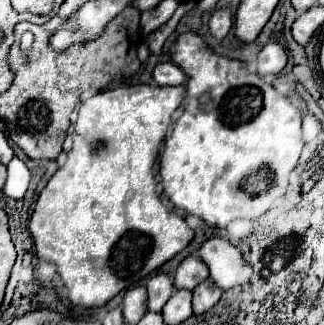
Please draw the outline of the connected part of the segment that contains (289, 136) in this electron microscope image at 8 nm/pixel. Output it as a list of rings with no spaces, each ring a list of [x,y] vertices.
[[[194,31],[178,35],[170,45],[168,57],[188,75],[188,97],[184,113],[174,123],[172,135],[166,139],[166,149],[160,163],[160,177],[166,197],[178,209],[202,217],[212,227],[226,227],[230,221],[240,217],[260,217],[278,197],[284,195],[290,173],[298,165],[304,147],[300,109],[296,109],[288,97],[280,95],[262,77],[248,73],[244,61],[220,57],[206,45],[204,37]]]

